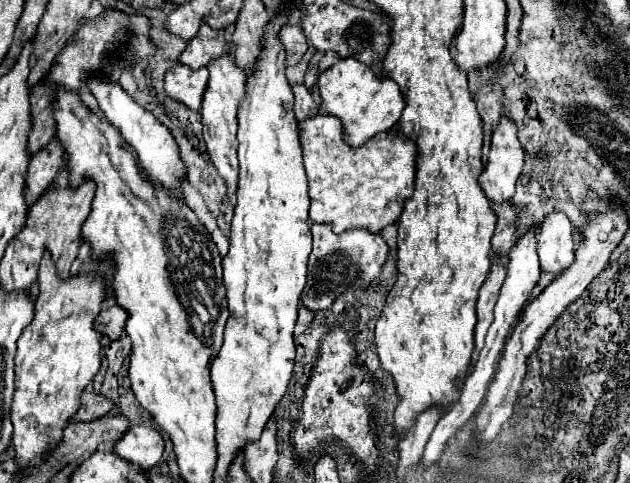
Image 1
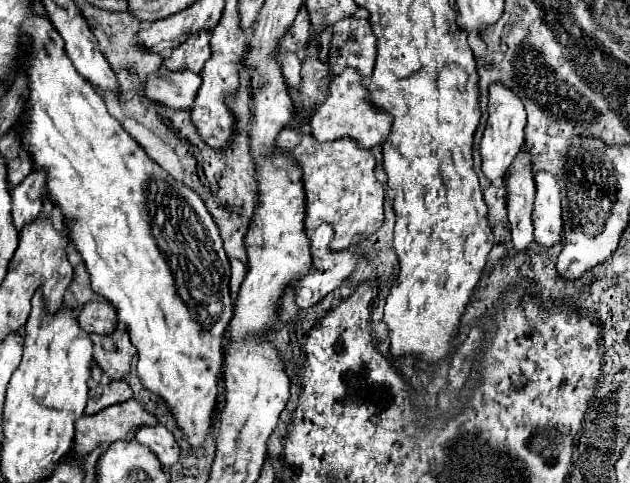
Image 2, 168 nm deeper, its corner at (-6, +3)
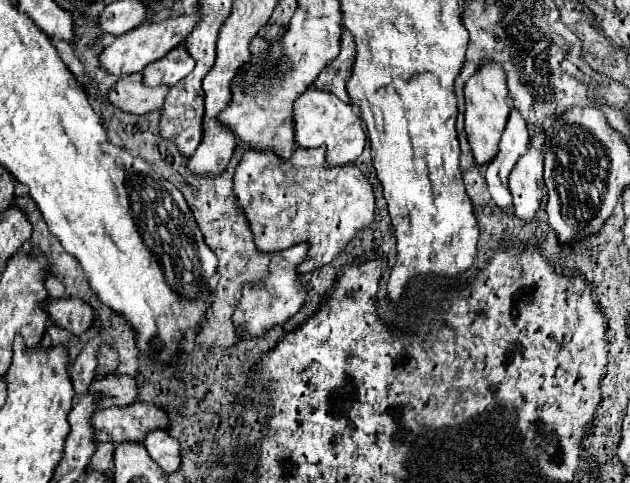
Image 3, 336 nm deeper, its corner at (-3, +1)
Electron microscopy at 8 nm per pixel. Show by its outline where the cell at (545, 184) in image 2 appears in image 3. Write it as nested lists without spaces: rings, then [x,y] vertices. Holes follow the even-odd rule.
[[[531,147],[521,155],[517,167],[509,175],[509,191],[513,195],[513,209],[523,221],[531,221],[545,197],[543,183],[543,149]]]

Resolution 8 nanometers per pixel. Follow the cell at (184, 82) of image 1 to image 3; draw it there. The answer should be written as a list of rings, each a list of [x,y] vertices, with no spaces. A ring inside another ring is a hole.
[[[133,73],[123,77],[115,87],[109,89],[107,101],[125,113],[145,115],[149,111],[161,109],[167,91],[169,87],[165,85],[145,87],[141,81],[141,73]]]

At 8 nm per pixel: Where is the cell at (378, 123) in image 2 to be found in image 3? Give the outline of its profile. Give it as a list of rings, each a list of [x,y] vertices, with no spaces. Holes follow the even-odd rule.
[[[309,89],[305,91],[293,109],[293,131],[297,147],[325,147],[325,167],[341,167],[353,163],[365,149],[365,133],[361,119],[353,113],[353,107],[337,99],[329,91]]]

